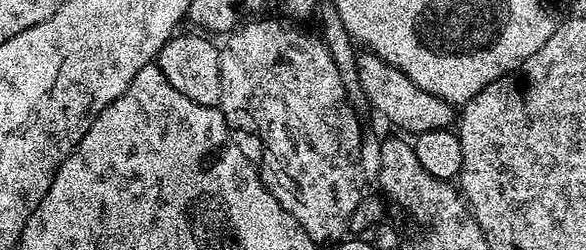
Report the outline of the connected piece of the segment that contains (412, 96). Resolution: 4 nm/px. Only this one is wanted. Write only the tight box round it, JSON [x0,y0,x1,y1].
[357,51,455,135]

